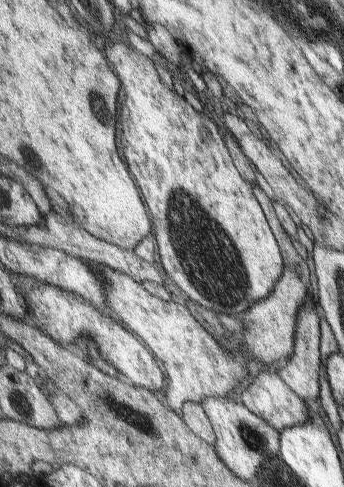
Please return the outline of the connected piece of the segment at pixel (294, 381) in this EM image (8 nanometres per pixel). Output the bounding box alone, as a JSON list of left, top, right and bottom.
[276,295,322,404]

